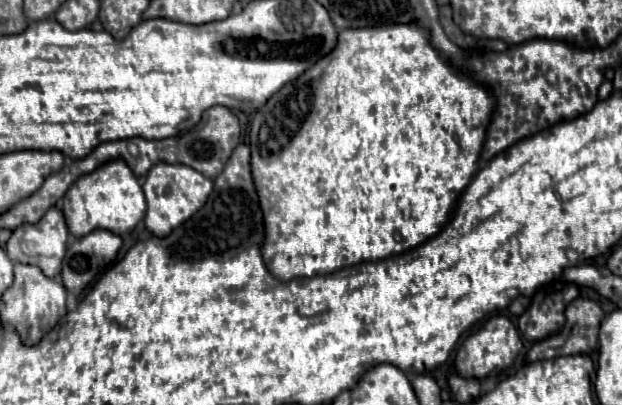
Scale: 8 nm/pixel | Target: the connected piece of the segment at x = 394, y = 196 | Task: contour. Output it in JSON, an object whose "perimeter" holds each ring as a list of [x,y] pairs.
{"perimeter":[[[414,23],[410,25],[386,25],[386,27],[366,27],[366,29],[344,29],[338,35],[338,45],[336,51],[332,51],[332,55],[326,55],[320,59],[320,63],[316,63],[316,67],[310,67],[300,79],[296,79],[294,83],[284,85],[272,99],[268,99],[268,103],[256,111],[252,115],[250,121],[250,151],[252,151],[252,159],[250,159],[250,169],[252,169],[252,179],[256,185],[256,193],[258,193],[258,203],[260,203],[260,211],[264,217],[264,241],[262,241],[262,259],[264,265],[268,267],[268,271],[278,279],[278,281],[292,281],[296,277],[312,277],[312,275],[328,275],[334,273],[338,269],[362,263],[362,261],[380,261],[386,259],[388,255],[396,255],[402,251],[408,251],[420,243],[424,243],[424,239],[430,239],[432,235],[436,235],[436,231],[440,231],[440,227],[444,227],[444,223],[448,221],[448,215],[452,213],[452,207],[456,205],[456,199],[460,197],[460,191],[464,191],[464,187],[472,181],[472,177],[478,171],[478,163],[480,163],[480,151],[482,151],[482,143],[484,143],[484,131],[488,127],[488,119],[490,113],[494,109],[494,99],[490,95],[490,91],[486,87],[480,87],[476,81],[472,81],[466,73],[462,73],[460,69],[456,71],[454,67],[446,65],[444,59],[440,59],[440,55],[436,55],[436,51],[432,51],[430,43],[428,43],[428,31],[420,31],[420,27],[416,27]]]}

